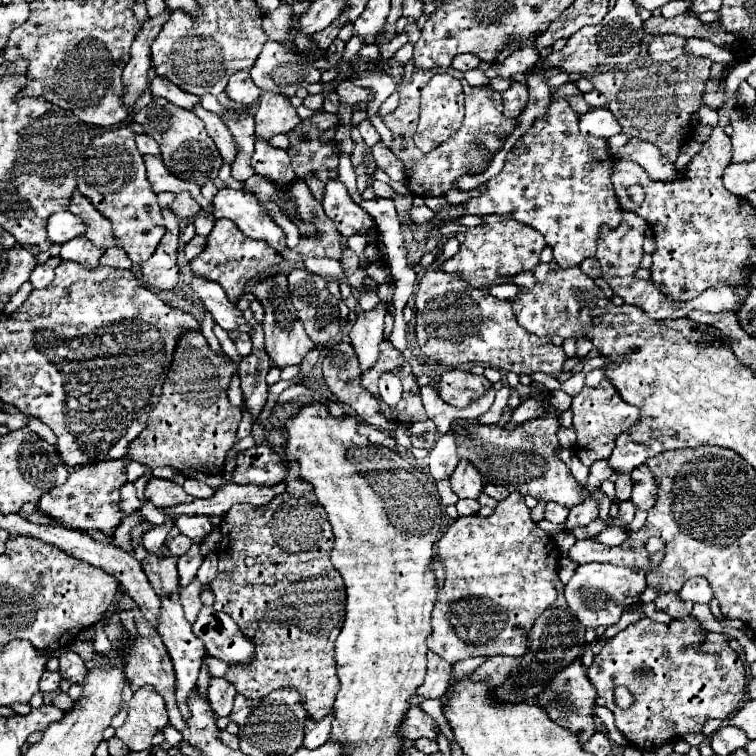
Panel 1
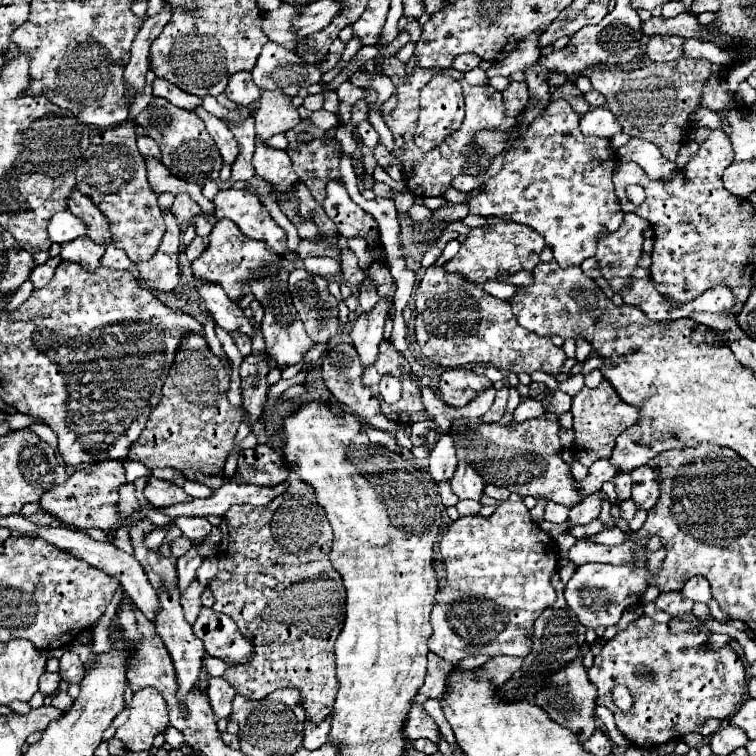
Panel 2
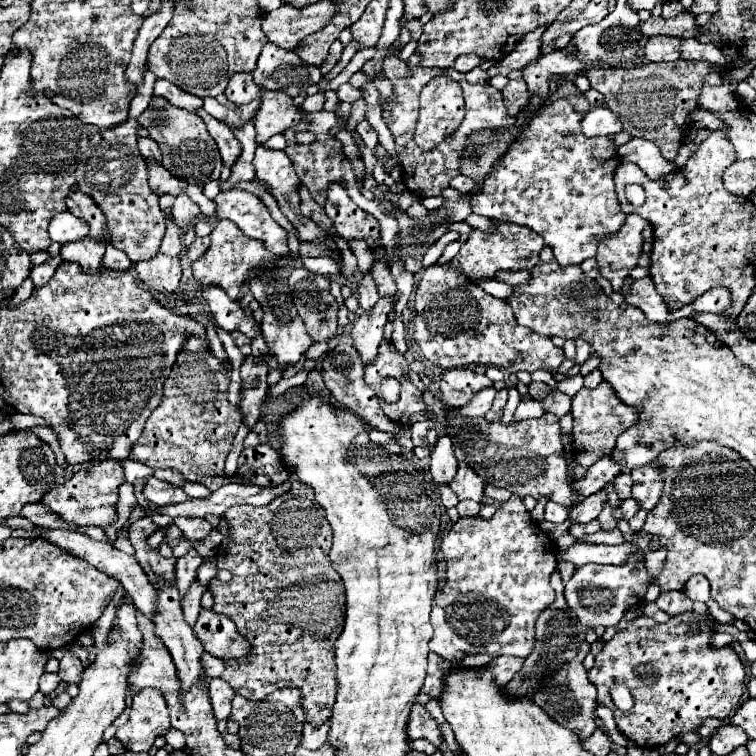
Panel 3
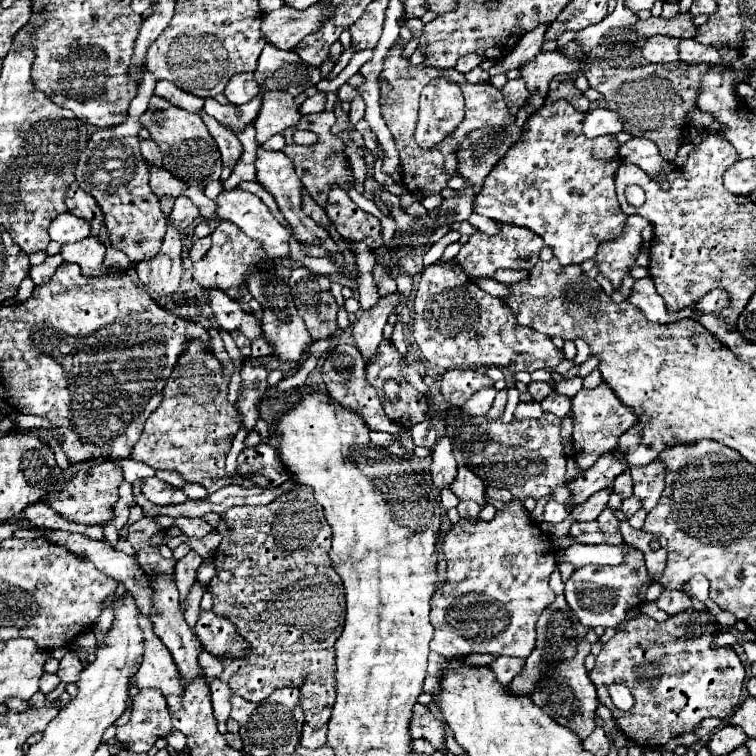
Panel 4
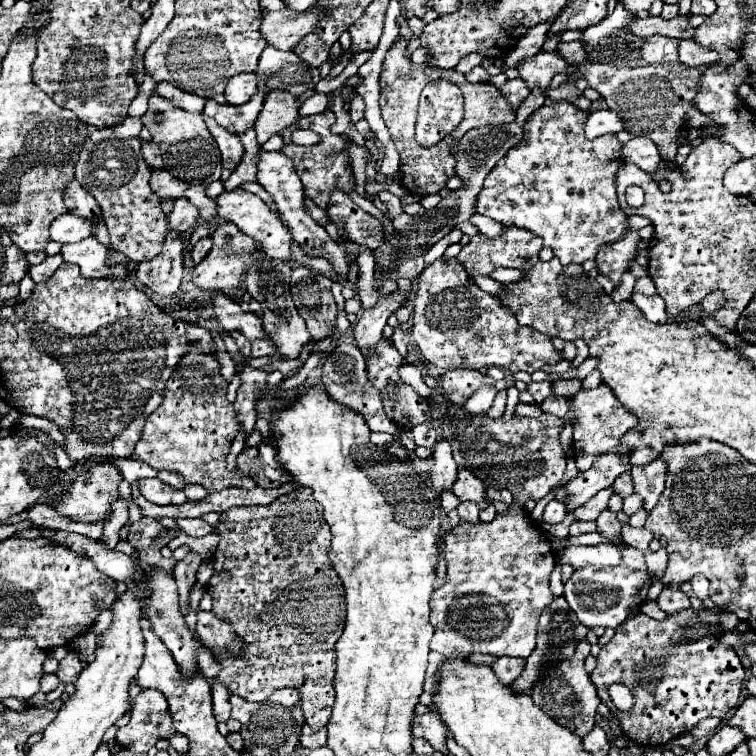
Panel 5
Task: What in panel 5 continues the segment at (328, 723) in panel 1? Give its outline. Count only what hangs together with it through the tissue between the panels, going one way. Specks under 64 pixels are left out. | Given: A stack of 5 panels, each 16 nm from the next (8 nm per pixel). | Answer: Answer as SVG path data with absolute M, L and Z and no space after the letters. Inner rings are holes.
M304 724L302 736L300 736L300 744L304 748L320 748L320 746L324 746L326 744L326 728L312 730L308 724Z

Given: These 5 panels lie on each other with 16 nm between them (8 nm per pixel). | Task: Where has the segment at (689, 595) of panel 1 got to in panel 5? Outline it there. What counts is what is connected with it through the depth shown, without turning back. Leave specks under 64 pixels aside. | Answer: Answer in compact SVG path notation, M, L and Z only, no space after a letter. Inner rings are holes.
M696 574L692 580L690 580L690 586L692 586L692 592L698 600L706 600L708 598L708 580L700 574Z

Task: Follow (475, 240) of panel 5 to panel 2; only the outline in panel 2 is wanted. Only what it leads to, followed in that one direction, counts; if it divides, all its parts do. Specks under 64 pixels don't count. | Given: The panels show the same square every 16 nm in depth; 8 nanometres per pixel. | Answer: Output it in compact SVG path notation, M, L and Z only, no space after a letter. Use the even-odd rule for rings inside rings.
M498 216L486 218L486 228L472 228L466 240L460 246L460 252L442 264L446 272L460 274L466 282L474 286L482 286L486 282L504 282L502 274L516 274L522 270L534 270L540 262L540 252L546 246L544 236L534 232L532 228L518 224L514 220L502 220Z

